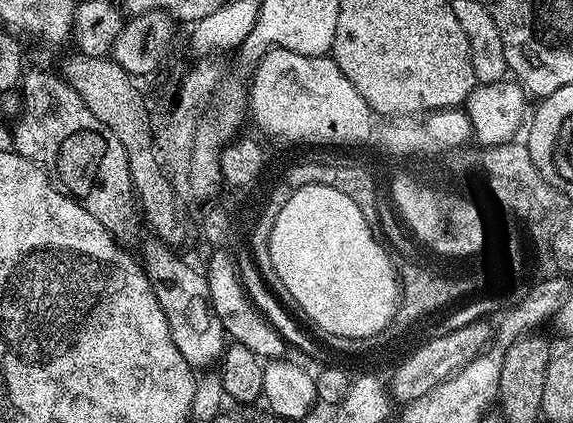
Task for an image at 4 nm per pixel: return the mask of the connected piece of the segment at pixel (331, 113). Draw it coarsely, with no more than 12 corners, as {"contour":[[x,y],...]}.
{"contour":[[272,47],[247,108],[281,140],[361,144],[374,113],[332,55]]}

